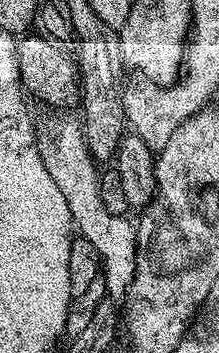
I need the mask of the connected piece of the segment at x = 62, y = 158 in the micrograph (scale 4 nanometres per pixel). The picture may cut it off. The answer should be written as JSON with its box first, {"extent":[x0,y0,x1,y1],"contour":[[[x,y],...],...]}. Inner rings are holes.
{"extent":[38,114,138,297],"contour":[[[70,114],[55,115],[58,117],[43,132],[41,129],[38,140],[40,158],[44,162],[48,174],[52,174],[52,182],[56,182],[56,186],[60,186],[60,194],[64,194],[64,202],[68,202],[73,227],[81,236],[88,238],[88,242],[92,242],[92,246],[96,246],[96,250],[100,254],[104,265],[107,297],[125,297],[134,278],[134,263],[138,253],[138,230],[133,219],[130,221],[130,218],[126,216],[108,214],[108,209],[104,206],[104,198],[100,198],[100,168],[93,154],[90,153],[89,144],[83,132],[83,121],[77,115],[76,117],[66,115]]]}

